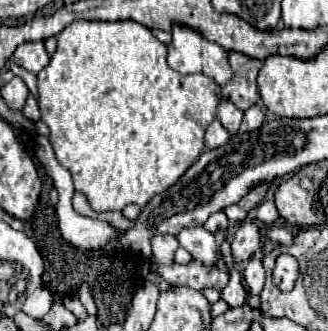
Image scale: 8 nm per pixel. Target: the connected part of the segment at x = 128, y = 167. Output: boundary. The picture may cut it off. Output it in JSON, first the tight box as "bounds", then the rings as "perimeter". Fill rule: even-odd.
{"bounds":[37,20,219,212],"perimeter":[[[75,20],[67,24],[59,34],[57,34],[57,50],[51,56],[51,62],[47,68],[43,68],[37,74],[37,86],[39,86],[39,108],[41,108],[41,120],[49,126],[49,140],[55,150],[57,160],[65,170],[71,172],[73,184],[77,192],[83,192],[91,204],[93,210],[103,212],[103,210],[123,210],[129,204],[141,204],[145,206],[155,194],[165,192],[171,188],[183,174],[185,170],[205,152],[203,136],[207,126],[215,120],[215,110],[219,104],[219,88],[213,78],[205,74],[179,74],[167,64],[167,46],[159,42],[153,32],[133,20],[119,20],[119,22],[85,22],[85,20]]]}

